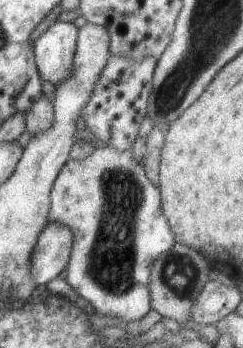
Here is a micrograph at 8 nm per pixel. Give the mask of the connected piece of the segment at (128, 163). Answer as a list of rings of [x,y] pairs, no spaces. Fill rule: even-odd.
[[[98,144],[98,148],[94,150],[92,155],[88,158],[72,159],[68,165],[64,167],[59,180],[56,181],[52,200],[51,223],[61,222],[63,225],[70,227],[75,234],[75,247],[69,269],[67,270],[67,282],[80,296],[88,300],[88,302],[95,307],[96,312],[102,314],[102,316],[117,318],[121,321],[119,325],[122,325],[122,327],[125,327],[126,324],[139,322],[148,314],[150,309],[154,308],[151,306],[151,270],[160,255],[173,249],[174,235],[172,235],[172,231],[170,231],[170,223],[166,223],[166,218],[162,215],[163,209],[160,209],[160,189],[147,177],[146,170],[141,161],[136,161],[133,148],[127,151],[119,151]]]

